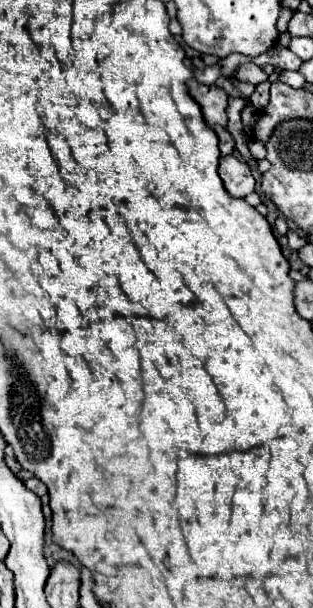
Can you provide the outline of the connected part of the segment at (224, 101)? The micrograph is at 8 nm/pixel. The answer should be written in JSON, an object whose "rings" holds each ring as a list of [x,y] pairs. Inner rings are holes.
{"rings":[[[190,78],[186,82],[190,96],[200,104],[204,120],[210,128],[214,126],[226,126],[228,118],[226,118],[226,106],[228,106],[228,94],[218,88],[218,86],[204,86],[198,84],[194,78]]]}

